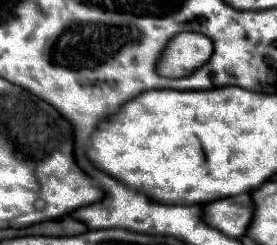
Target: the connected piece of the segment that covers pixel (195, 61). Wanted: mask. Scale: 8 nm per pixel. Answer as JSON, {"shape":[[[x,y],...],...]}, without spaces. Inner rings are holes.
{"shape":[[[180,33],[164,51],[158,73],[166,77],[184,77],[190,69],[200,67],[212,55],[212,41],[200,33]]]}

